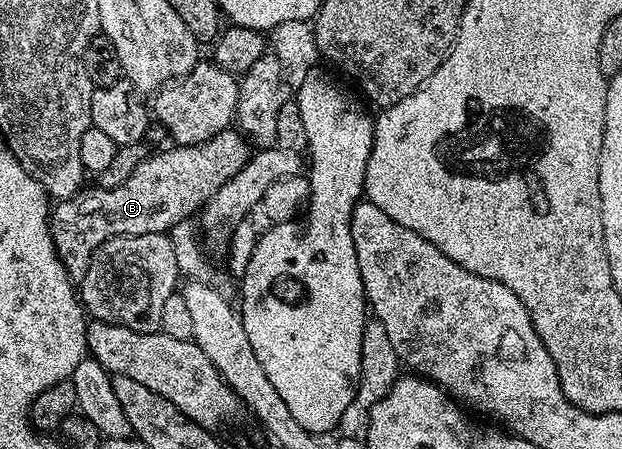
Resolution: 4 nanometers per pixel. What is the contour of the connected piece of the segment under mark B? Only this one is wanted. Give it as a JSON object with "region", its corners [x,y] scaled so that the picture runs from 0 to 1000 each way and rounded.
{"region":[[[375,281],[326,318],[283,323],[273,332],[236,347],[188,416],[137,419],[87,457],[80,474],[84,535],[93,579],[109,601],[114,624],[129,628],[135,619],[151,559],[174,530],[273,519],[375,396],[407,341],[399,310]]]}

